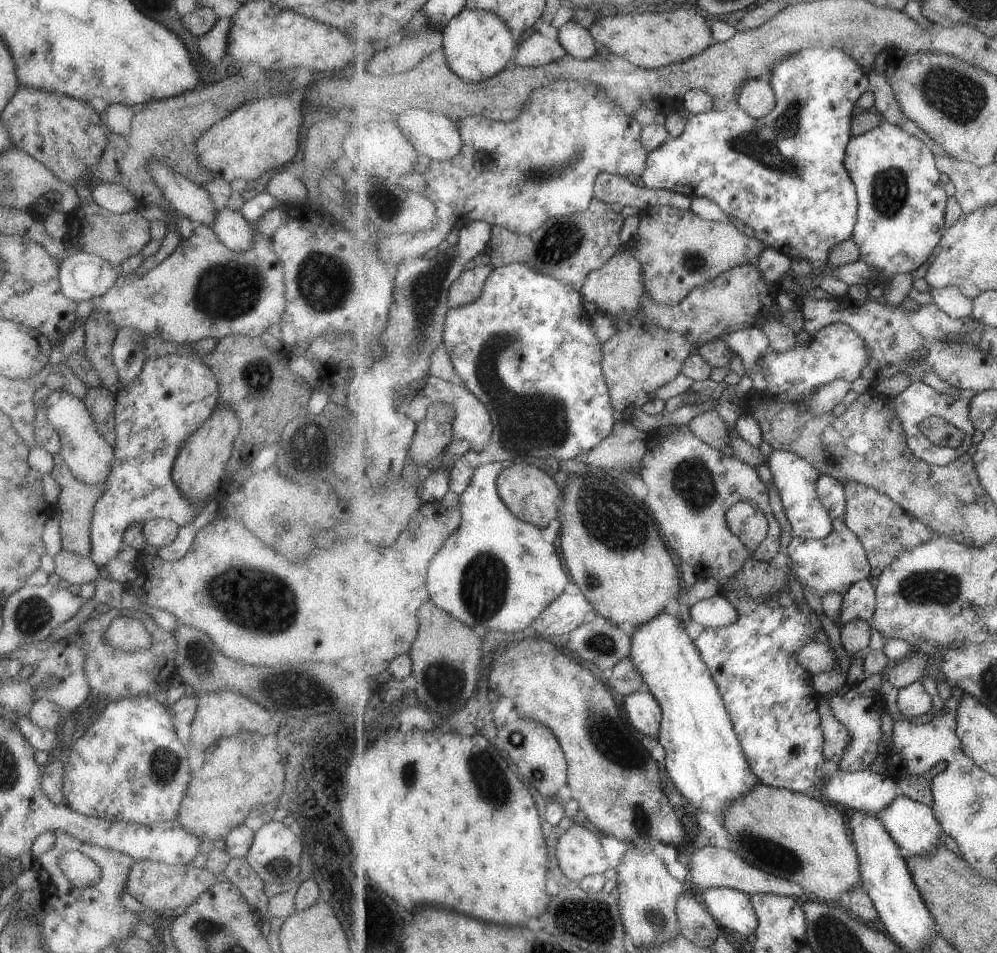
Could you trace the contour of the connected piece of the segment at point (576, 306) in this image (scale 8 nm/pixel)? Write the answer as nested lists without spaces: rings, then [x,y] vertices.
[[[511,263],[494,268],[491,276],[487,278],[483,294],[473,304],[449,310],[444,338],[446,352],[451,358],[456,379],[488,406],[494,424],[494,435],[488,446],[485,446],[483,450],[471,449],[455,464],[455,468],[453,468],[453,472],[450,474],[449,486],[451,491],[456,492],[459,496],[462,495],[469,488],[475,470],[484,464],[489,464],[493,461],[519,461],[530,456],[539,458],[549,458],[551,456],[558,462],[560,460],[569,460],[569,458],[575,458],[575,456],[579,456],[583,452],[590,452],[592,448],[601,444],[613,432],[616,420],[615,412],[613,412],[612,396],[609,386],[607,386],[606,374],[602,363],[603,345],[599,342],[599,338],[597,338],[597,333],[593,328],[592,315],[587,312],[583,301],[581,291],[575,290],[575,287],[571,286],[571,284],[563,284],[563,282],[559,282],[559,280],[552,276],[531,270],[526,264]]]

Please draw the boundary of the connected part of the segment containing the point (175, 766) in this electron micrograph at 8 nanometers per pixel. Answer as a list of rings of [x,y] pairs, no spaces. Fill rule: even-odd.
[[[151,695],[108,701],[62,760],[62,799],[67,807],[109,823],[175,821],[192,770],[170,715]]]

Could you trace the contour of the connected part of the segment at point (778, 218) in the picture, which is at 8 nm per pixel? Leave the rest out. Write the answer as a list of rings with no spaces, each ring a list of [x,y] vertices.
[[[809,48],[809,50],[801,50],[797,54],[791,54],[789,58],[785,58],[783,62],[779,62],[771,76],[769,77],[771,84],[776,92],[775,110],[763,118],[753,118],[745,112],[745,110],[733,106],[727,110],[713,110],[707,113],[694,113],[689,111],[687,116],[687,124],[681,136],[668,140],[659,146],[657,150],[649,152],[647,156],[647,168],[643,170],[643,174],[638,178],[643,182],[643,185],[652,189],[665,189],[671,192],[689,195],[693,198],[709,198],[714,200],[731,216],[739,218],[742,223],[749,226],[754,232],[755,237],[761,242],[765,242],[767,247],[777,248],[784,252],[791,259],[803,258],[809,260],[813,268],[818,268],[821,264],[829,264],[831,250],[835,250],[835,246],[839,246],[841,242],[845,242],[853,236],[858,222],[859,201],[855,182],[851,178],[845,160],[847,156],[847,147],[852,139],[852,121],[857,109],[857,100],[870,90],[869,75],[863,72],[863,68],[859,66],[859,62],[851,56],[849,52],[845,52],[843,48]]]

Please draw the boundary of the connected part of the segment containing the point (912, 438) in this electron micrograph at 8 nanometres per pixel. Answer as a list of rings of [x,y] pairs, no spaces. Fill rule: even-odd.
[[[919,381],[913,383],[907,390],[904,390],[889,401],[891,407],[896,411],[899,418],[902,419],[904,427],[906,428],[907,440],[911,447],[920,459],[929,462],[934,466],[952,466],[957,460],[964,458],[974,450],[973,436],[975,436],[975,425],[971,416],[969,416],[969,406],[971,406],[970,399],[968,398],[955,398],[955,396],[947,396],[935,390],[932,386]],[[937,416],[945,418],[955,424],[957,428],[961,428],[966,432],[966,438],[963,444],[955,447],[947,447],[943,445],[936,445],[925,433],[923,422],[926,418]]]

